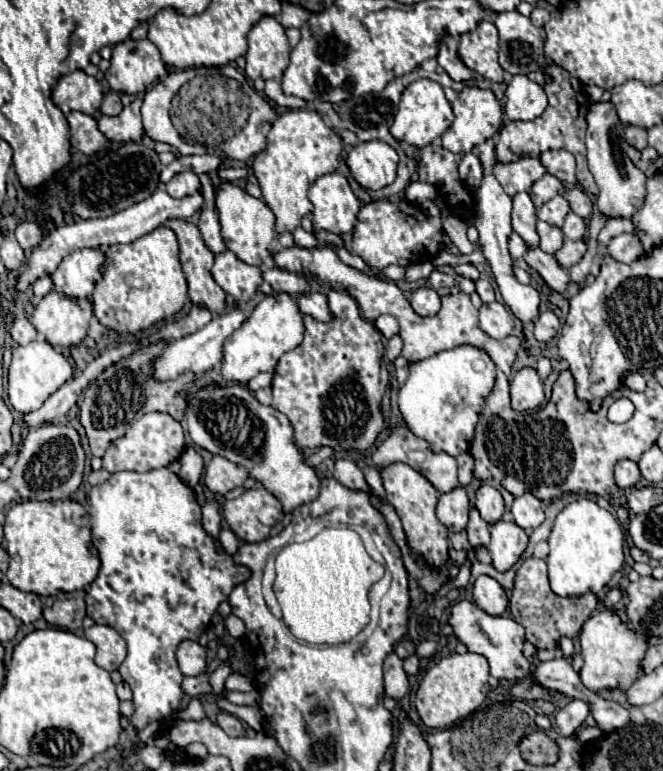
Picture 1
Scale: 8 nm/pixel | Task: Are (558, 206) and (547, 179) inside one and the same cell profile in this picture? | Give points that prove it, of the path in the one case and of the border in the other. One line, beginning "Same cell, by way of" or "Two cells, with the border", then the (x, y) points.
Two cells, with the border (538, 210), (542, 207), (542, 204), (545, 204), (546, 202), (548, 202), (548, 200), (552, 200), (554, 196), (564, 194)

